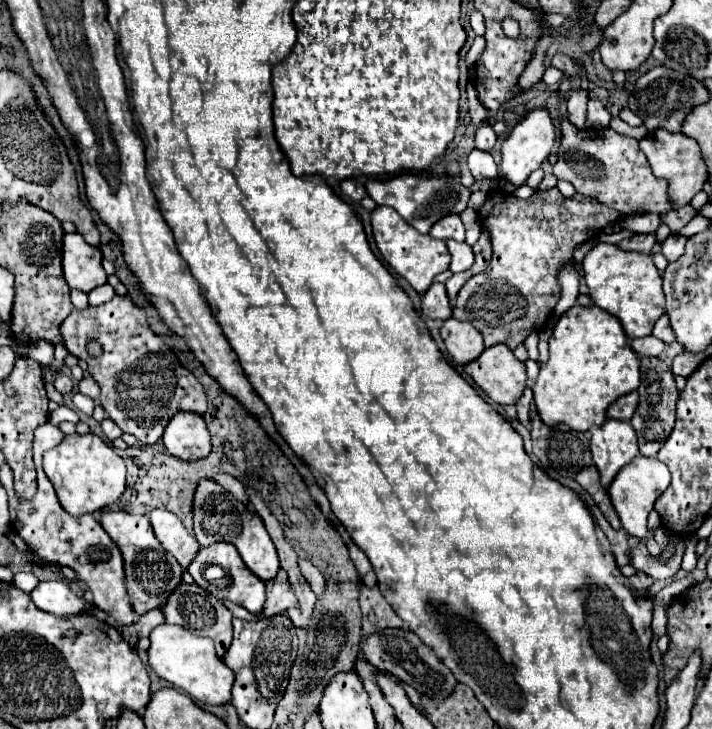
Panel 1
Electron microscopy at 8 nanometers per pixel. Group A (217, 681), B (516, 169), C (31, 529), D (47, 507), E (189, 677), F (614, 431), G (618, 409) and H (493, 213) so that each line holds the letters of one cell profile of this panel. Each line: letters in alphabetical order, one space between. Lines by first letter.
A E
B
C D
F
G
H

